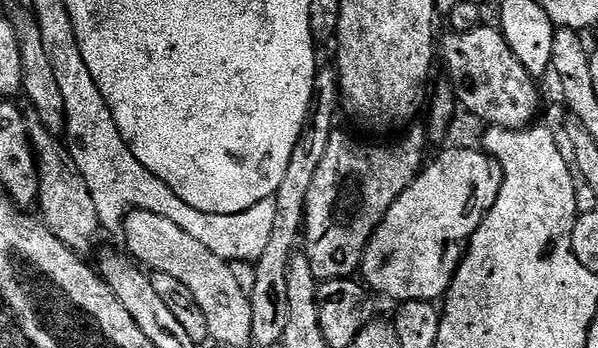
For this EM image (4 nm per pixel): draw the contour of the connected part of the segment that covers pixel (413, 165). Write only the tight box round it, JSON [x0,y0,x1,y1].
[302,125,430,282]

